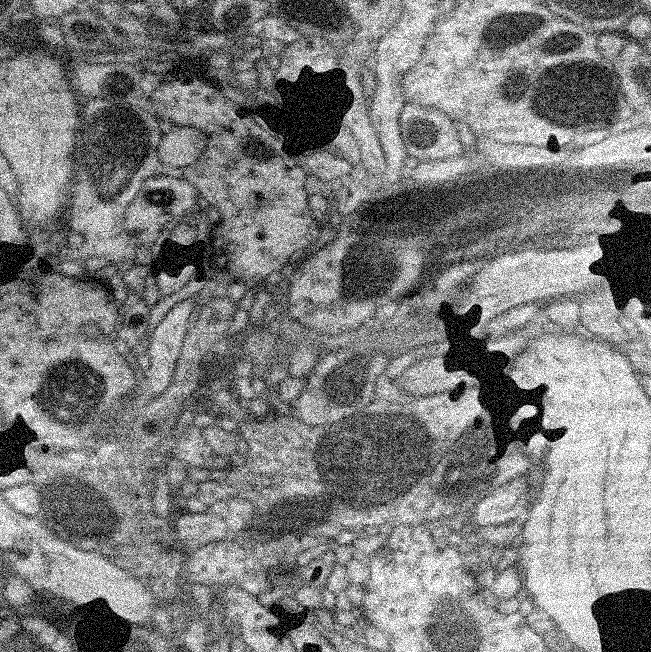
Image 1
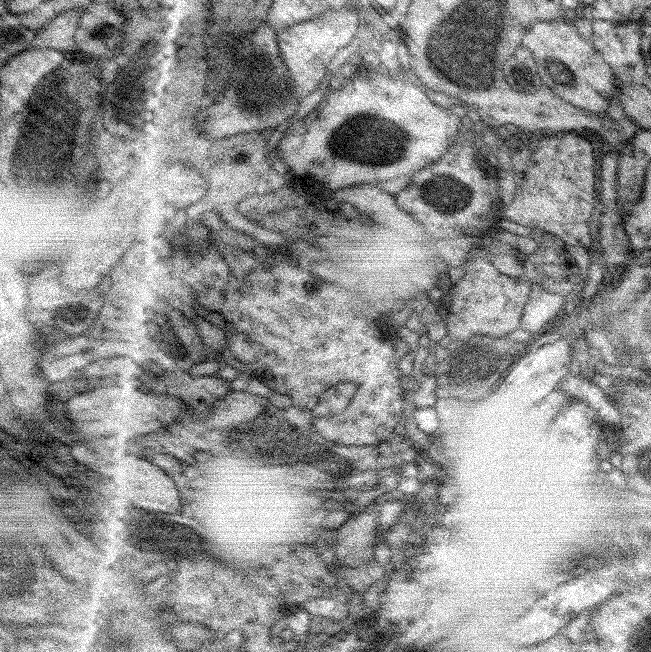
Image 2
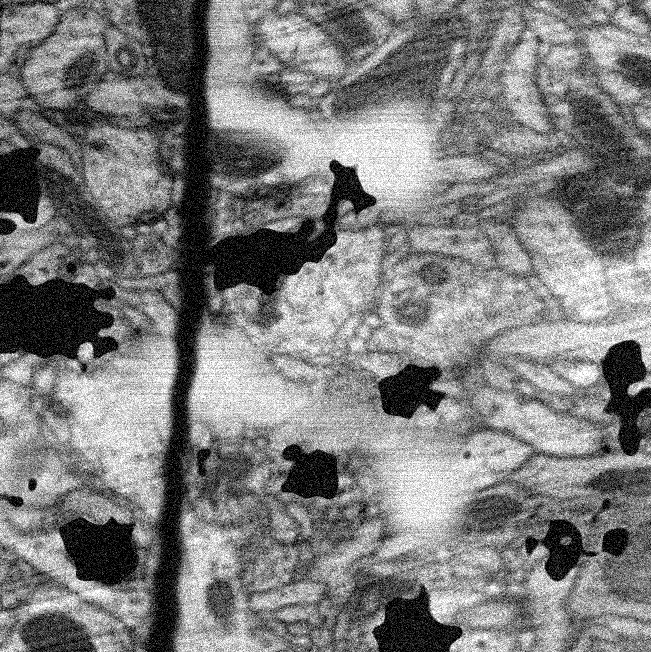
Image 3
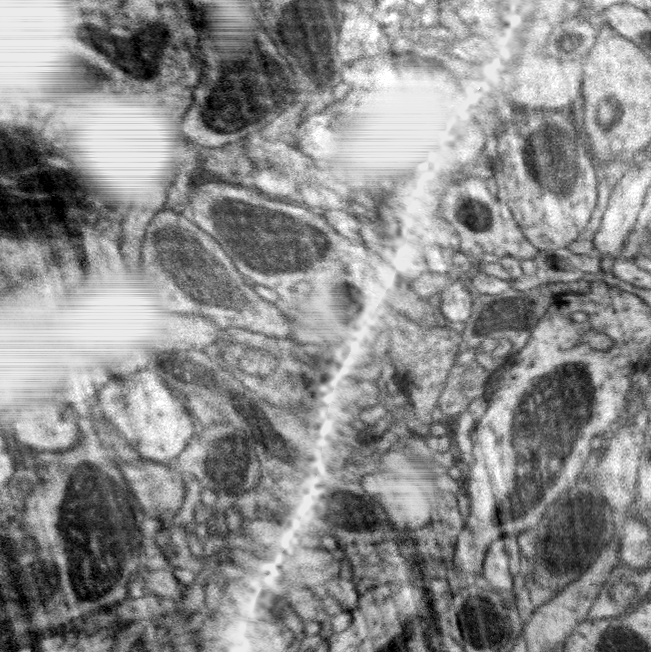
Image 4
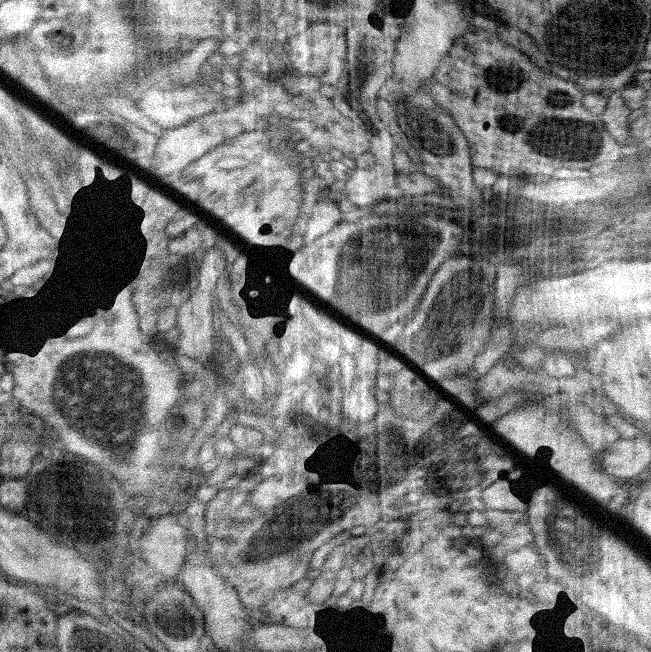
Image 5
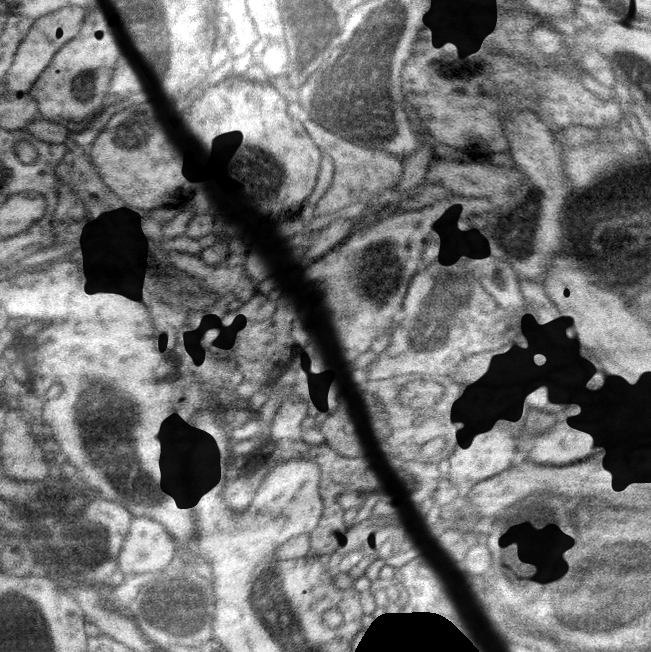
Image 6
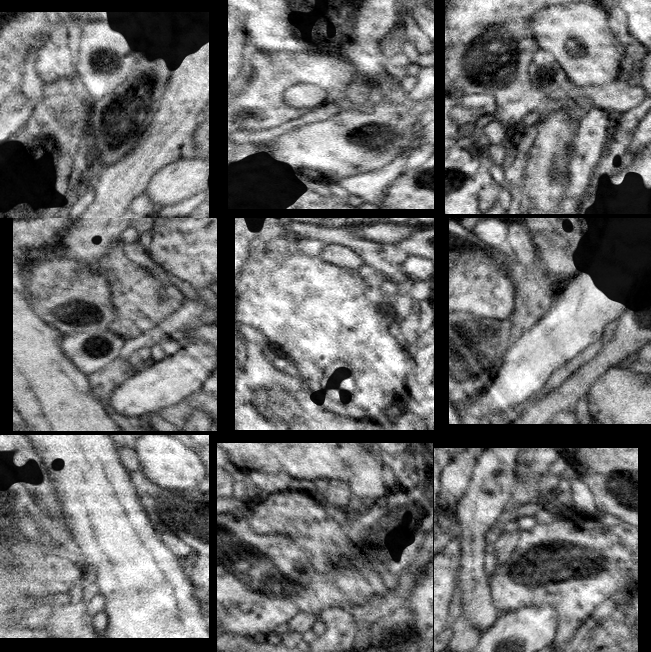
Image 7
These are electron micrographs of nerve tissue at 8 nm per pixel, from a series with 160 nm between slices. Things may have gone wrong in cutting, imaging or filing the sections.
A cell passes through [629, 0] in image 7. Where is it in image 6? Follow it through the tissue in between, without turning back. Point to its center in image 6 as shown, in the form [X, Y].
[46, 35]

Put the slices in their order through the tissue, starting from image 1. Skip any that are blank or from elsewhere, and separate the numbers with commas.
1, 5, 4, 6, 3, 2, 7

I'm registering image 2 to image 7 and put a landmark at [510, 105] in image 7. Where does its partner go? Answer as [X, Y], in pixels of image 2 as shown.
[488, 112]

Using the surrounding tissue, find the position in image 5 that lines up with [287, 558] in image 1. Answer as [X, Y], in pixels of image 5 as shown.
[289, 568]

